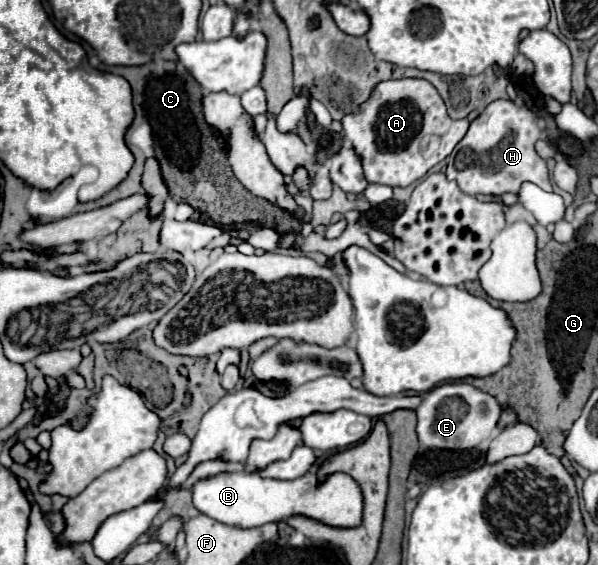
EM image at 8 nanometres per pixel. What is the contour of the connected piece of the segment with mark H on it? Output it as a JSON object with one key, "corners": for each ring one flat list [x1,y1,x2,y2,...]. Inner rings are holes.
{"corners":[[496,99,470,123,464,139,446,159,446,177,456,181,466,195,518,195,526,181,536,183,544,191,552,191,546,161,534,149,540,135,542,129,530,109,512,99],[486,155,490,159,484,159]]}

